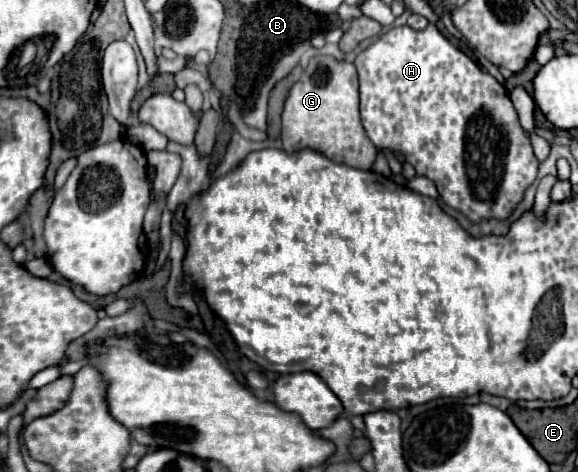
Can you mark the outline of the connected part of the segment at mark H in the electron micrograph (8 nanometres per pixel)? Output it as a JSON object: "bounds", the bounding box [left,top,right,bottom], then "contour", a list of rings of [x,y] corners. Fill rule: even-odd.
{"bounds":[354,24,538,222],"contour":[[[428,24],[424,30],[412,30],[410,26],[390,28],[372,46],[368,46],[366,50],[362,50],[358,54],[358,58],[354,60],[354,66],[356,66],[358,78],[360,78],[360,116],[362,116],[362,126],[364,126],[368,138],[374,142],[376,148],[388,148],[392,152],[404,154],[406,162],[410,162],[416,168],[416,174],[422,174],[422,176],[430,178],[436,184],[436,188],[440,192],[440,198],[448,206],[464,212],[472,222],[478,222],[482,218],[506,218],[506,216],[510,216],[510,212],[514,210],[514,206],[522,200],[524,190],[534,182],[534,178],[538,174],[538,160],[536,160],[536,156],[532,152],[528,134],[522,130],[522,126],[518,122],[518,114],[516,114],[516,110],[512,106],[512,100],[508,98],[506,88],[500,82],[496,82],[494,76],[490,76],[488,72],[484,72],[462,50],[458,50],[456,46],[452,46],[436,30],[434,24]]]}

